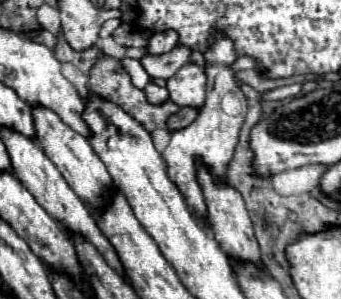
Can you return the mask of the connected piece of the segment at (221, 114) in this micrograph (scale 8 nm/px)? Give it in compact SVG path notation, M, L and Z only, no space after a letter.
M217 35L213 39L213 43L207 47L207 51L203 53L203 57L205 57L205 73L207 73L205 105L201 107L199 117L189 127L173 131L171 143L163 151L163 159L167 161L167 173L169 173L171 181L179 187L187 205L193 209L193 213L197 213L201 217L205 217L207 207L205 207L203 193L201 193L201 187L195 177L195 163L201 161L203 165L207 165L211 169L211 173L215 177L223 179L225 171L227 171L227 163L233 157L233 151L235 151L235 145L239 139L239 131L241 131L245 115L247 115L247 99L239 87L239 81L235 77L237 73L233 69L233 63L237 61L237 51L235 51L233 41L225 35Z

